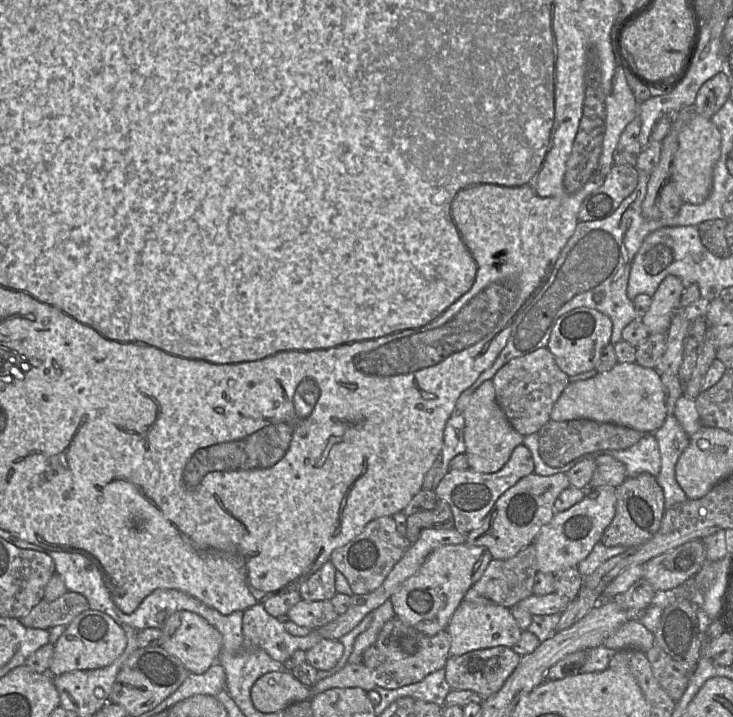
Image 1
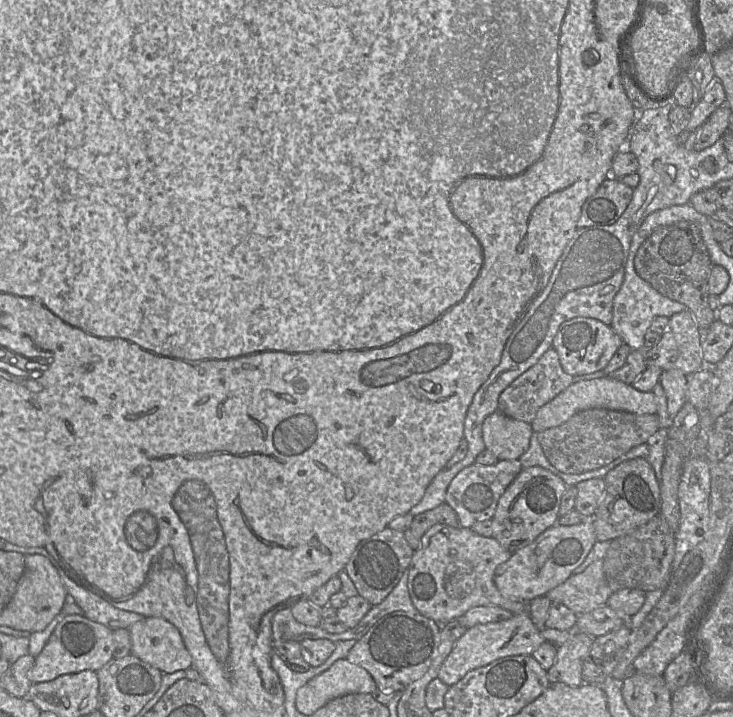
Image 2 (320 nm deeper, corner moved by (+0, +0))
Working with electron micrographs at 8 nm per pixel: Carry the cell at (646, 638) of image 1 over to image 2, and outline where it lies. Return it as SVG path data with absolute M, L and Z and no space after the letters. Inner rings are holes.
M432 526L422 536L408 567L408 590L414 607L440 625L458 619L477 606L499 606L513 614L528 612L527 603L504 597L494 583L495 569L511 554L493 537L483 537L471 528Z

